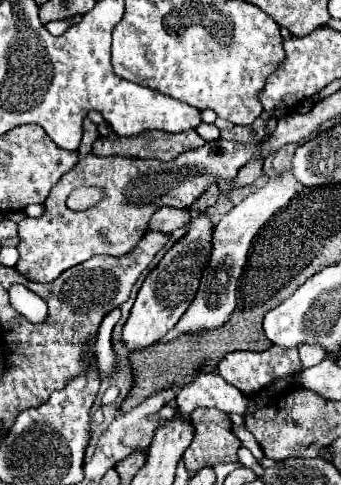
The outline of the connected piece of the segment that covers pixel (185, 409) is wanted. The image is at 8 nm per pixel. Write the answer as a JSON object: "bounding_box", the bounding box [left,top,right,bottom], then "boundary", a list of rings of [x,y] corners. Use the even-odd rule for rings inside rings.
{"bounding_box":[176,372,252,420],"boundary":[[[210,372],[210,374],[198,374],[194,382],[186,384],[180,394],[176,396],[178,400],[178,412],[182,418],[190,420],[190,412],[196,408],[216,408],[222,412],[236,412],[242,415],[246,411],[246,406],[252,398],[244,396],[238,392],[238,388],[230,386],[220,374]]]}

